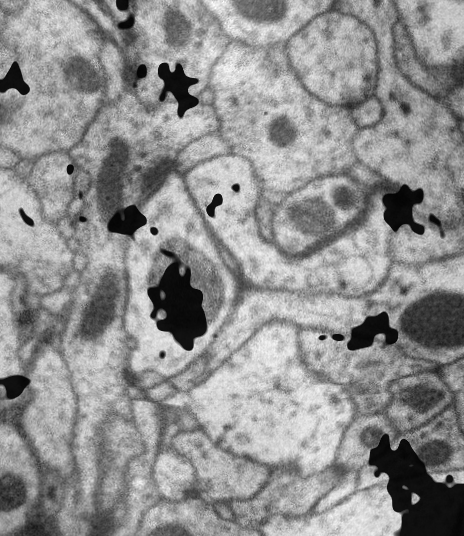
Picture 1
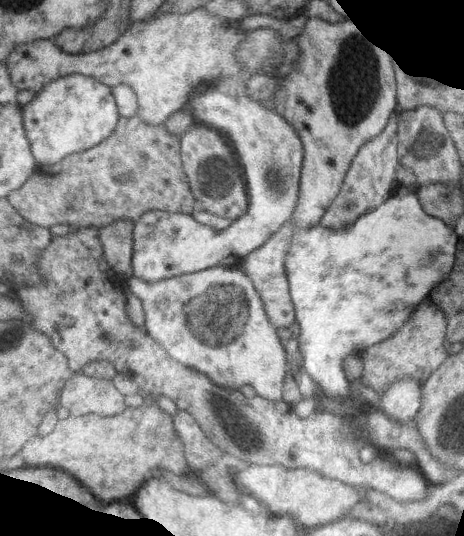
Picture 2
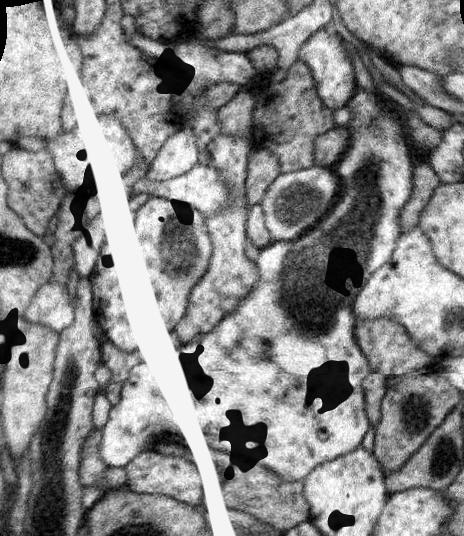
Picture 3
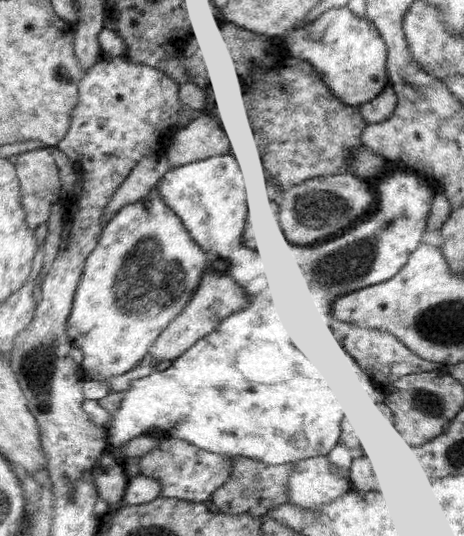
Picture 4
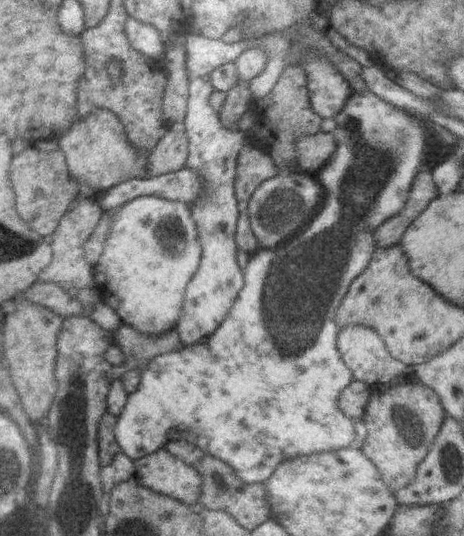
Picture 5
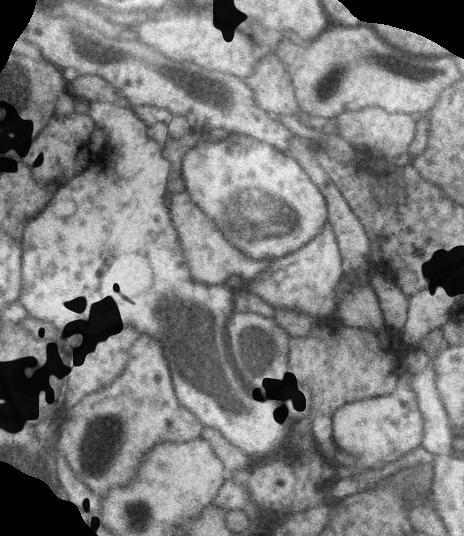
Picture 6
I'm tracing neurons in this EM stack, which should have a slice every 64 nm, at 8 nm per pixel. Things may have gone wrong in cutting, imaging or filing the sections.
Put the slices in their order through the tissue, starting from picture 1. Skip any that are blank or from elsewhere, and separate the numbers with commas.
1, 2, 4, 6, 3, 5

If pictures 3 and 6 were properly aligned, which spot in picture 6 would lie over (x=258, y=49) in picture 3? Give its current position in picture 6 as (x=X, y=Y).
(x=424, y=356)

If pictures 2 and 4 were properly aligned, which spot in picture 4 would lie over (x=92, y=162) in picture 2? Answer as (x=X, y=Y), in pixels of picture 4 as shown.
(x=305, y=89)

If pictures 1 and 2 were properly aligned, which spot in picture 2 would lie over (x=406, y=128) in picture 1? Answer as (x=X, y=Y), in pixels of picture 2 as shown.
(x=149, y=63)

